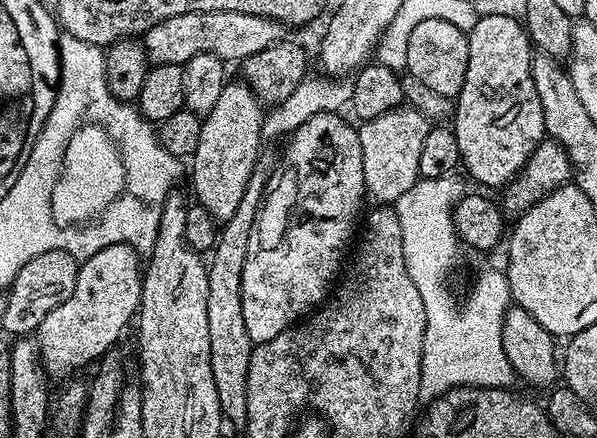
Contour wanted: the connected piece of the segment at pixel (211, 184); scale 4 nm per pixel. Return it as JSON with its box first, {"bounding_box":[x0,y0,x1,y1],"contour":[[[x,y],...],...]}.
{"bounding_box":[191,81,263,224],"contour":[[[244,81],[226,82],[215,109],[202,118],[199,145],[195,145],[195,153],[191,156],[193,191],[197,194],[196,202],[207,209],[218,224],[226,223],[234,215],[247,190],[247,181],[251,181],[251,173],[263,147],[262,118],[263,104]]]}

